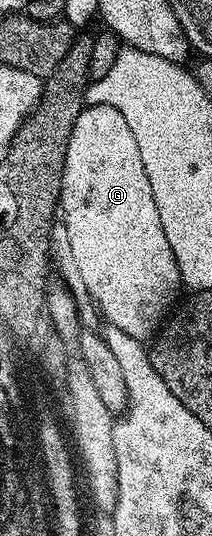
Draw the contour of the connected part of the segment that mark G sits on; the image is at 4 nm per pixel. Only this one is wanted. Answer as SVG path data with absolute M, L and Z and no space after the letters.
M92 104L80 113L64 156L58 207L67 227L67 244L71 247L71 260L79 271L79 280L103 311L106 323L117 330L125 330L125 334L140 342L146 341L146 336L151 331L154 333L172 311L181 281L169 238L165 238L161 226L161 214L157 214L157 202L153 202L153 186L149 186L145 166L141 166L137 138L133 138L133 130L129 130L129 122L125 122L121 110Z

